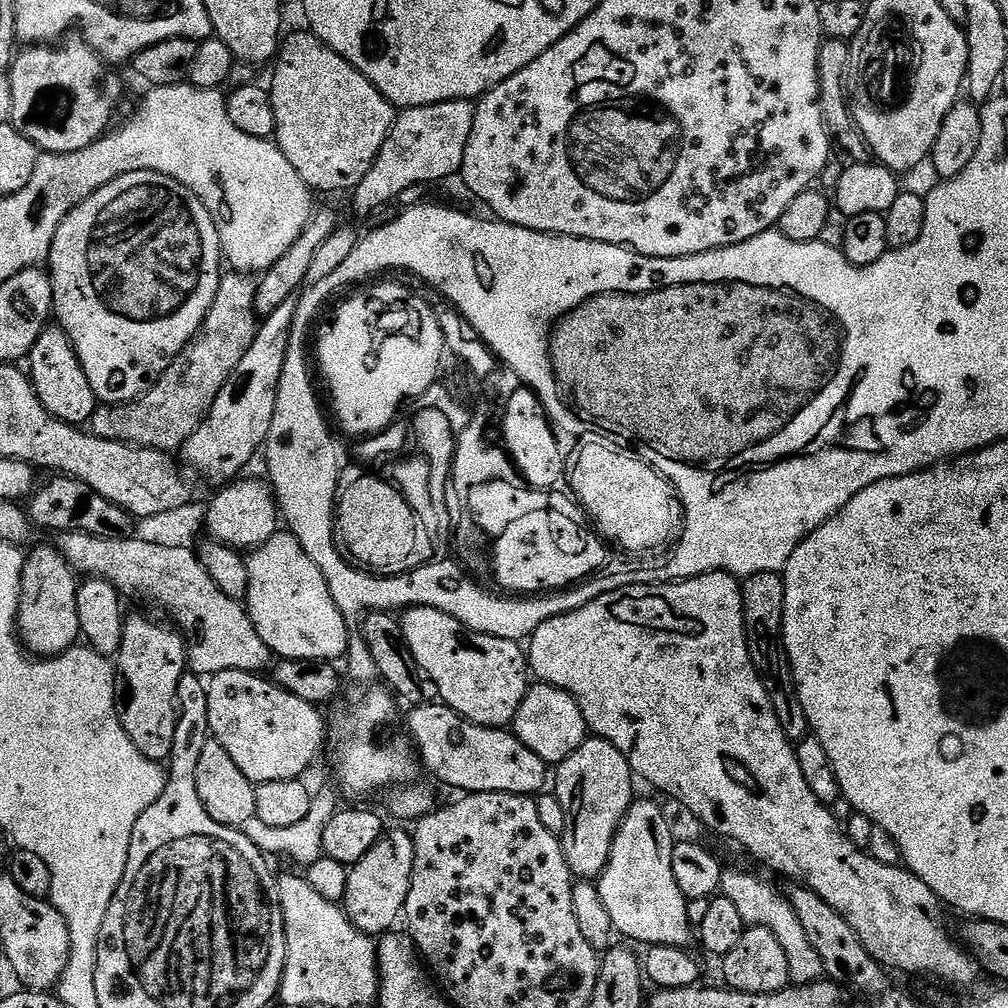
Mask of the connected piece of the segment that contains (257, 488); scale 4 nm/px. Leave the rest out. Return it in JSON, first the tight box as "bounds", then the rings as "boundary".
{"bounds":[206,479,278,550],"boundary":[[[237,479],[221,487],[224,489],[213,498],[212,505],[209,503],[206,508],[206,528],[212,531],[211,539],[237,550],[259,548],[278,530],[278,505],[271,487],[263,479],[244,479]]]}

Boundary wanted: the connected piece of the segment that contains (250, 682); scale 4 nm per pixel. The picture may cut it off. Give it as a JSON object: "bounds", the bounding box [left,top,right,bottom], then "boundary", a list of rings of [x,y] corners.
{"bounds":[207,670,326,784],"boundary":[[[226,670],[219,672],[207,681],[208,709],[210,710],[210,726],[208,731],[211,739],[216,740],[234,758],[234,763],[251,784],[262,782],[282,782],[283,780],[298,780],[304,771],[320,756],[320,751],[326,744],[326,716],[321,709],[310,702],[302,702],[285,688],[280,688],[271,679],[255,672],[242,670]]]}

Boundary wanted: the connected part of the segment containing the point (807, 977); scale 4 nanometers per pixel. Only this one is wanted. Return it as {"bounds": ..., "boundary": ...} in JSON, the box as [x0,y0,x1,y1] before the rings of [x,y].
{"bounds":[720,870,824,985],"boundary":[[[725,870],[720,879],[720,892],[734,902],[734,906],[742,913],[742,922],[746,926],[765,928],[778,938],[788,963],[788,979],[793,985],[812,984],[824,976],[822,958],[818,958],[818,950],[810,946],[810,938],[806,938],[806,930],[802,930],[802,922],[798,922],[798,914],[792,908],[787,895],[771,888],[764,880],[759,880],[752,872],[732,872]]]}

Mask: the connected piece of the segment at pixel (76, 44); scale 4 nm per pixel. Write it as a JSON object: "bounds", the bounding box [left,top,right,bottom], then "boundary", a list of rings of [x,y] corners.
{"bounds":[6,35,124,154],"boundary":[[[69,35],[55,46],[28,46],[13,59],[6,78],[12,91],[10,123],[30,142],[34,142],[41,153],[69,152],[75,154],[95,144],[101,136],[113,127],[112,115],[124,96],[124,84],[119,71],[113,70],[79,35]]]}

